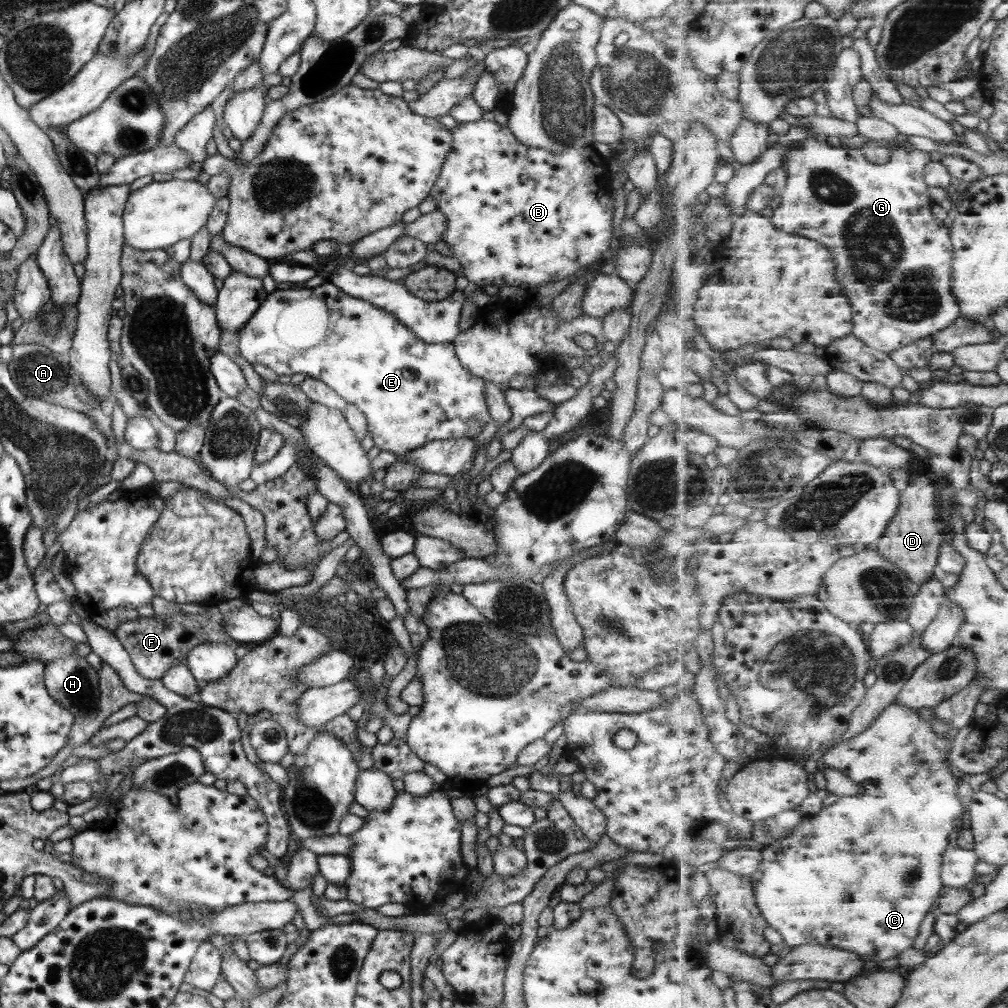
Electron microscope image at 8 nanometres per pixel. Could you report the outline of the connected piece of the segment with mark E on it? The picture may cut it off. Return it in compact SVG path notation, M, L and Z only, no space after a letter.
M315 281L302 289L278 286L263 299L237 336L238 354L247 362L263 364L278 376L306 374L328 386L346 404L357 407L364 414L373 444L396 456L427 441L466 436L469 419L477 419L480 430L490 419L483 392L485 380L469 374L459 364L451 343L421 342L387 311L347 296L326 281Z

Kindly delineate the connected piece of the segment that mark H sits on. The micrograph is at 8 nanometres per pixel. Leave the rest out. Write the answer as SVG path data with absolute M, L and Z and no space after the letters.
M65 656L44 664L47 694L73 716L94 713L99 698L96 673L83 657Z

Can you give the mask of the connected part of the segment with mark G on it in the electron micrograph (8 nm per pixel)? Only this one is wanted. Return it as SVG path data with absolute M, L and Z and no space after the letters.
M814 137L805 142L799 142L799 146L795 146L787 155L784 167L789 178L785 189L780 194L782 200L779 206L772 211L771 217L779 230L790 231L791 234L801 234L805 238L823 242L831 250L831 254L835 254L838 282L842 283L842 290L849 296L854 309L854 335L863 340L867 346L886 353L892 353L927 337L933 338L936 333L951 326L962 316L958 298L952 290L951 266L954 262L954 242L950 235L950 228L945 227L943 221L937 219L937 216L933 214L934 200L931 199L930 188L926 182L926 168L931 163L931 156L927 152L917 150L911 142L903 142L897 150L890 152L890 155L890 160L886 164L873 164L857 148L833 148L826 141L819 142Z

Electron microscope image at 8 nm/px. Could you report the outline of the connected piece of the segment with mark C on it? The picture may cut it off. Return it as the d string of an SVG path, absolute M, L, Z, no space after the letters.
M893 703L880 712L869 730L847 742L839 742L838 745L822 755L824 762L829 767L847 775L861 786L864 792L861 796L838 797L838 800L832 805L824 807L820 814L805 815L804 820L787 837L781 837L761 847L764 856L763 862L756 874L751 876L756 890L756 902L762 910L762 915L769 925L781 934L789 947L817 943L856 952L864 961L872 960L873 962L897 959L900 952L911 947L914 948L914 942L921 933L919 929L921 929L922 922L929 916L927 912L938 901L943 887L946 886L943 883L942 866L949 846L949 836L953 832L961 830L964 823L964 804L958 791L958 781L947 767L950 751L951 746L947 736L939 736L937 732L933 732L931 722L923 720L920 711Z

